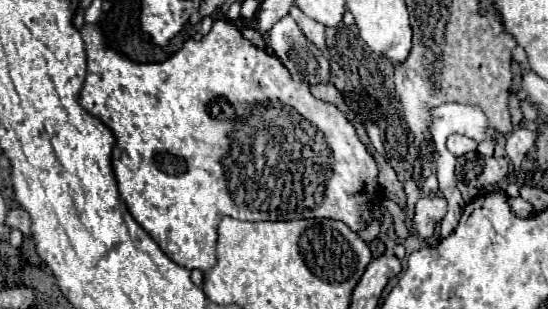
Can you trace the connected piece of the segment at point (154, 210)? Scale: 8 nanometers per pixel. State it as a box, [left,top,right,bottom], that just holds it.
[79,21,383,271]

